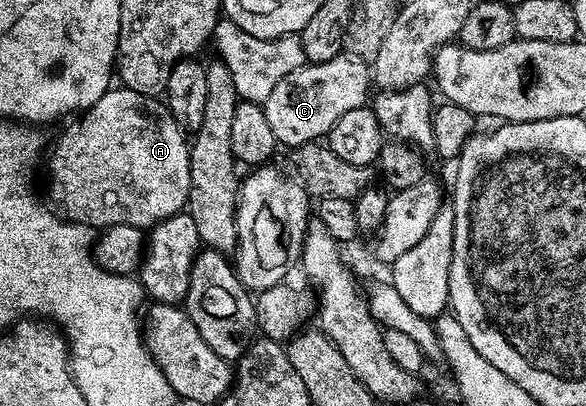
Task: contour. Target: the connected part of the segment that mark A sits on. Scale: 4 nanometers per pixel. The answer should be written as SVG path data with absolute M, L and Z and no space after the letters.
M112 87L105 95L101 95L101 99L97 99L97 103L93 103L91 109L75 120L79 119L60 135L59 142L52 149L50 146L49 156L45 161L47 185L55 200L54 208L62 211L66 220L86 223L92 227L132 225L146 230L187 209L191 190L189 137L175 122L159 97L141 95L141 91L132 89Z

